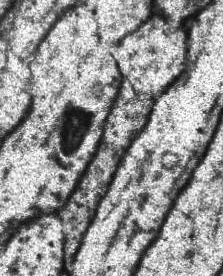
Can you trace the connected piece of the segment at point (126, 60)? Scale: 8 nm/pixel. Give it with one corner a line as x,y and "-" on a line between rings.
152,16
136,32
122,38
114,46
112,56
136,92
150,92
156,98
184,72
184,64
188,64
188,32
164,16

